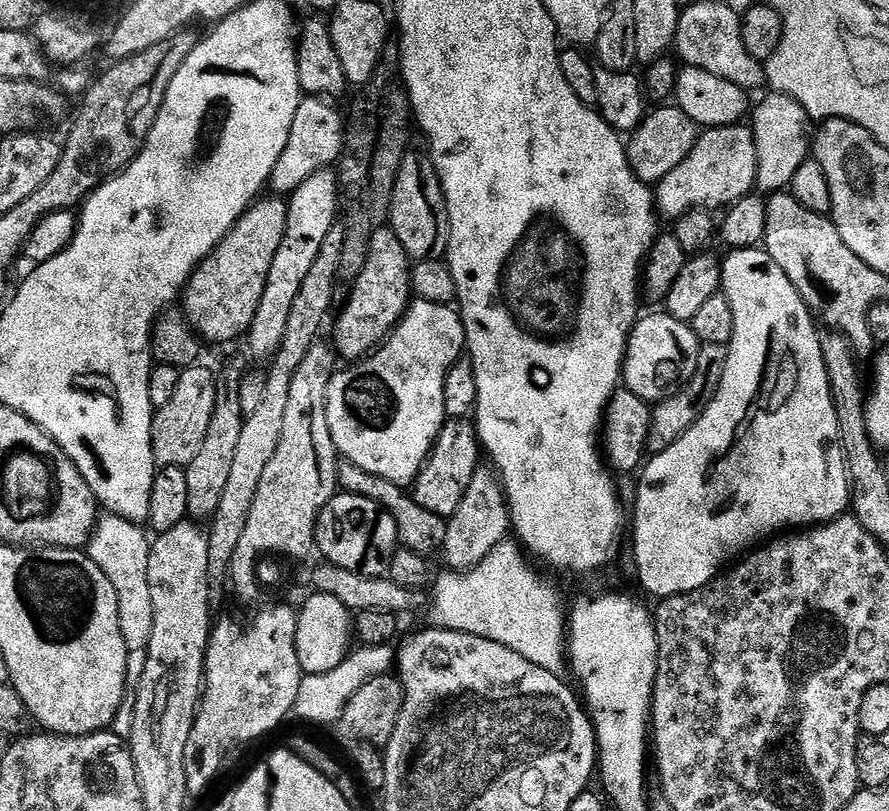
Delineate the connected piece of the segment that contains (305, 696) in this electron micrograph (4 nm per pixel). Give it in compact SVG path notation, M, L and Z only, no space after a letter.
M360 646L349 651L347 658L334 670L326 674L305 675L300 682L298 690L298 702L294 709L295 715L301 716L304 720L309 720L312 724L335 725L339 720L346 702L366 686L374 678L391 673L394 668L394 652L389 646Z

